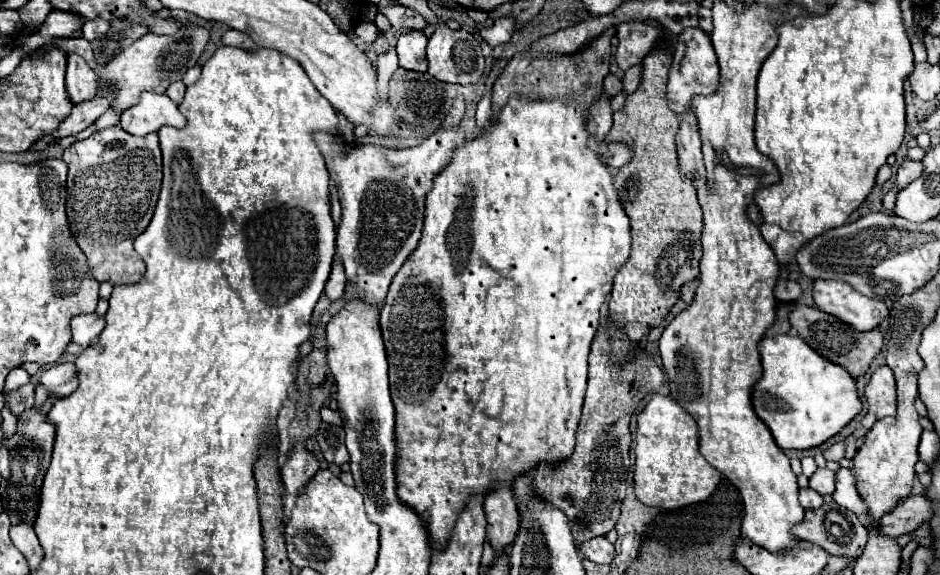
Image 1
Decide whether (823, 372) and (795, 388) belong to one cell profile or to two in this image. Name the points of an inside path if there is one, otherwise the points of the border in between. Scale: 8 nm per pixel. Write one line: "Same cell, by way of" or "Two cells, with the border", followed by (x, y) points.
Same cell, by way of (817, 387)

